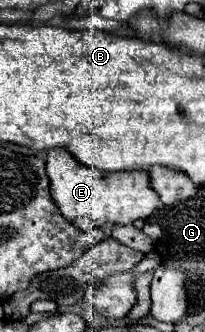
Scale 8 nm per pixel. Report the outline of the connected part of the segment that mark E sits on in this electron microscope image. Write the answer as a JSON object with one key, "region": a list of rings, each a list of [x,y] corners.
{"region":[[[50,149],[46,157],[46,175],[50,179],[50,195],[60,213],[74,223],[80,231],[96,231],[106,223],[128,225],[138,219],[150,217],[158,199],[148,187],[146,171],[118,171],[104,173],[78,163],[66,149]]]}

